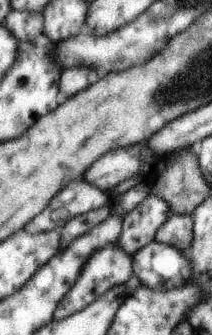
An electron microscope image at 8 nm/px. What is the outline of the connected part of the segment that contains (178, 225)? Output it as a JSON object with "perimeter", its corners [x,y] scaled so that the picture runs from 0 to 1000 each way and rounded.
{"perimeter":[[[802,639],[788,666],[750,684],[736,719],[830,734],[887,755],[920,725],[920,672],[906,648]]]}

